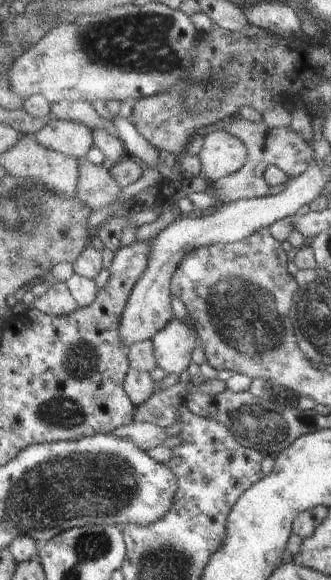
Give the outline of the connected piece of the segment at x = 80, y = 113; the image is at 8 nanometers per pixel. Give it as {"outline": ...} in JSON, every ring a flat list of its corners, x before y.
{"outline":[[61,101,51,105,54,118,66,121,77,121,95,129,105,129,111,134,117,134,117,127,113,122,99,116,89,101]]}

